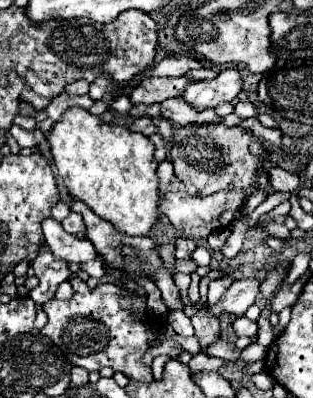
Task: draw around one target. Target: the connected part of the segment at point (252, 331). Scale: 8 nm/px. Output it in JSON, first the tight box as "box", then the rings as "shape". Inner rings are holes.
{"box":[231,317,257,339],"shape":[[[239,317],[239,319],[235,319],[231,325],[233,325],[237,337],[247,335],[247,337],[253,339],[253,337],[257,335],[257,323],[255,323],[255,321],[249,321],[247,317]]]}

